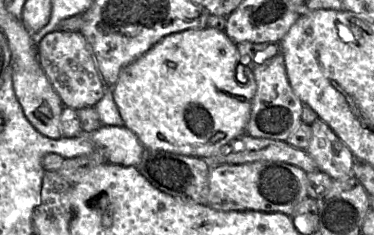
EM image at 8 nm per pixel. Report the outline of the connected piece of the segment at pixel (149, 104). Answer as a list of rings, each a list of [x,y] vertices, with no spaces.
[[[207,26],[204,29],[187,29],[165,36],[145,54],[124,67],[112,89],[115,103],[125,123],[124,126],[136,134],[145,149],[210,159],[218,153],[222,146],[236,137],[246,134],[245,129],[250,118],[251,102],[256,93],[257,84],[252,70],[239,62],[237,45],[226,32]]]

